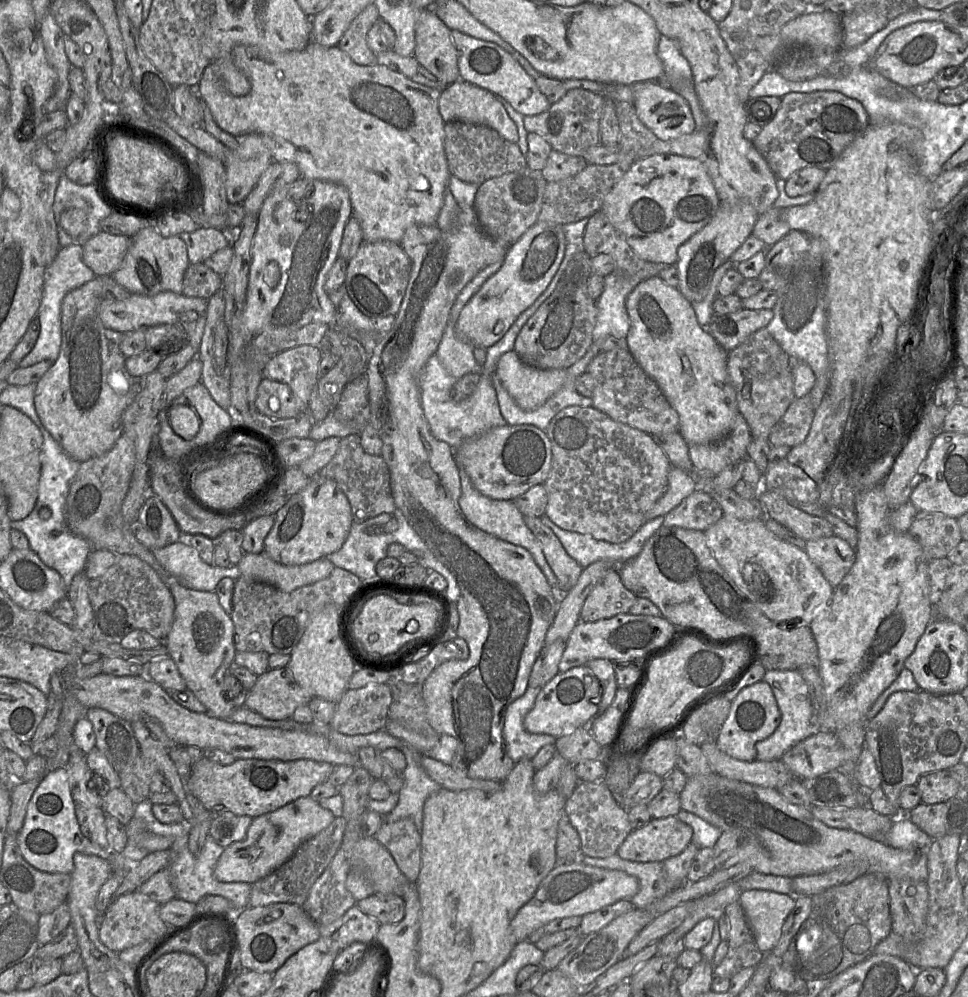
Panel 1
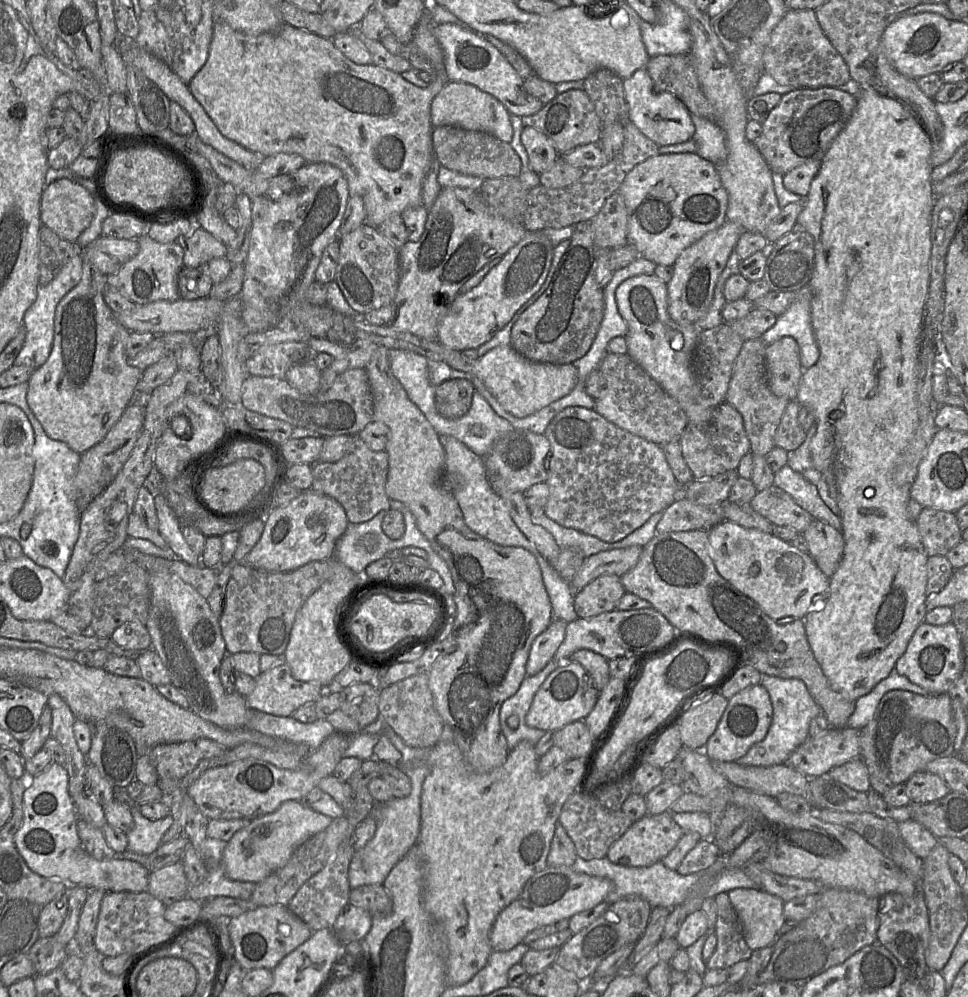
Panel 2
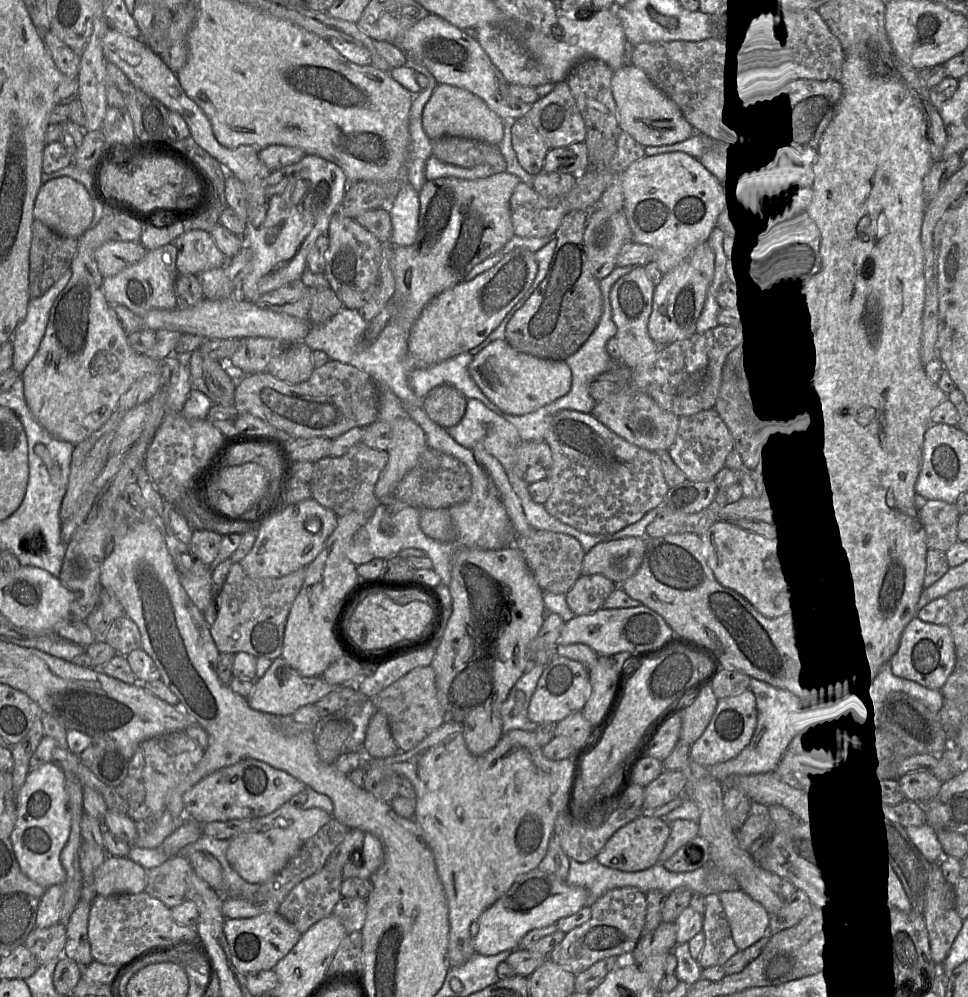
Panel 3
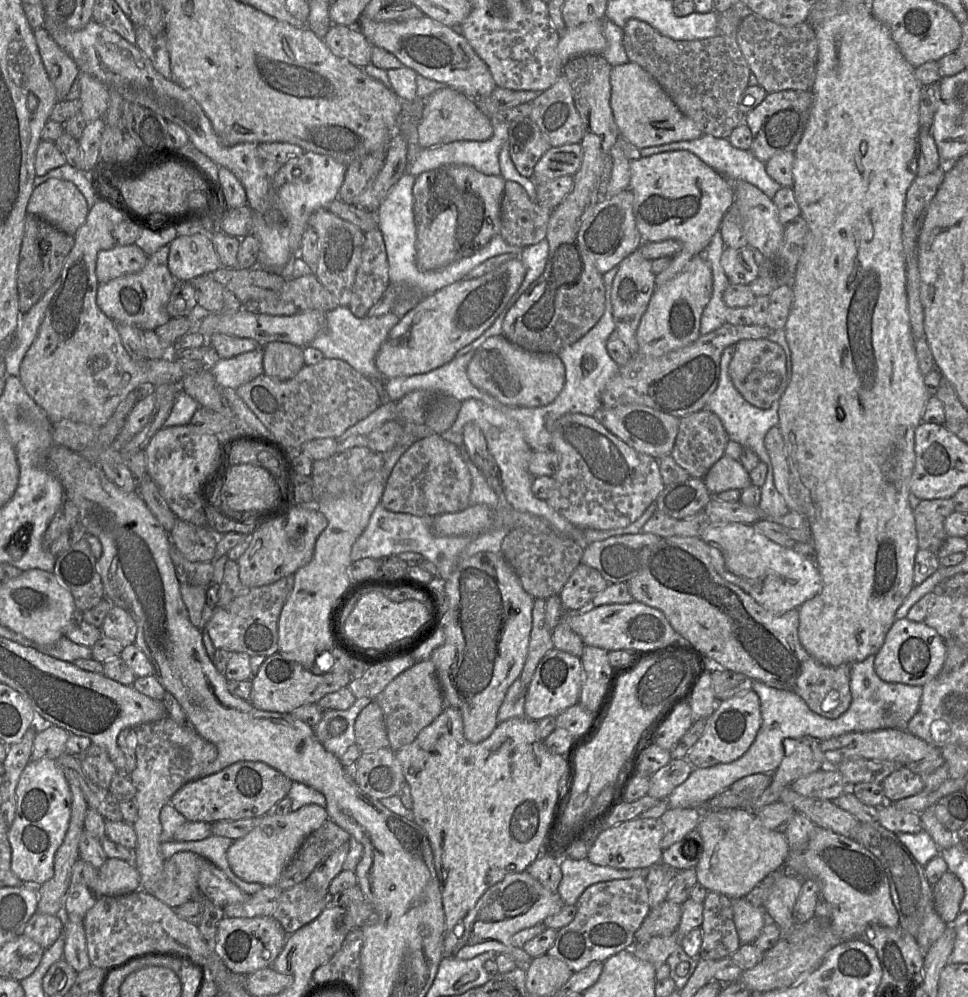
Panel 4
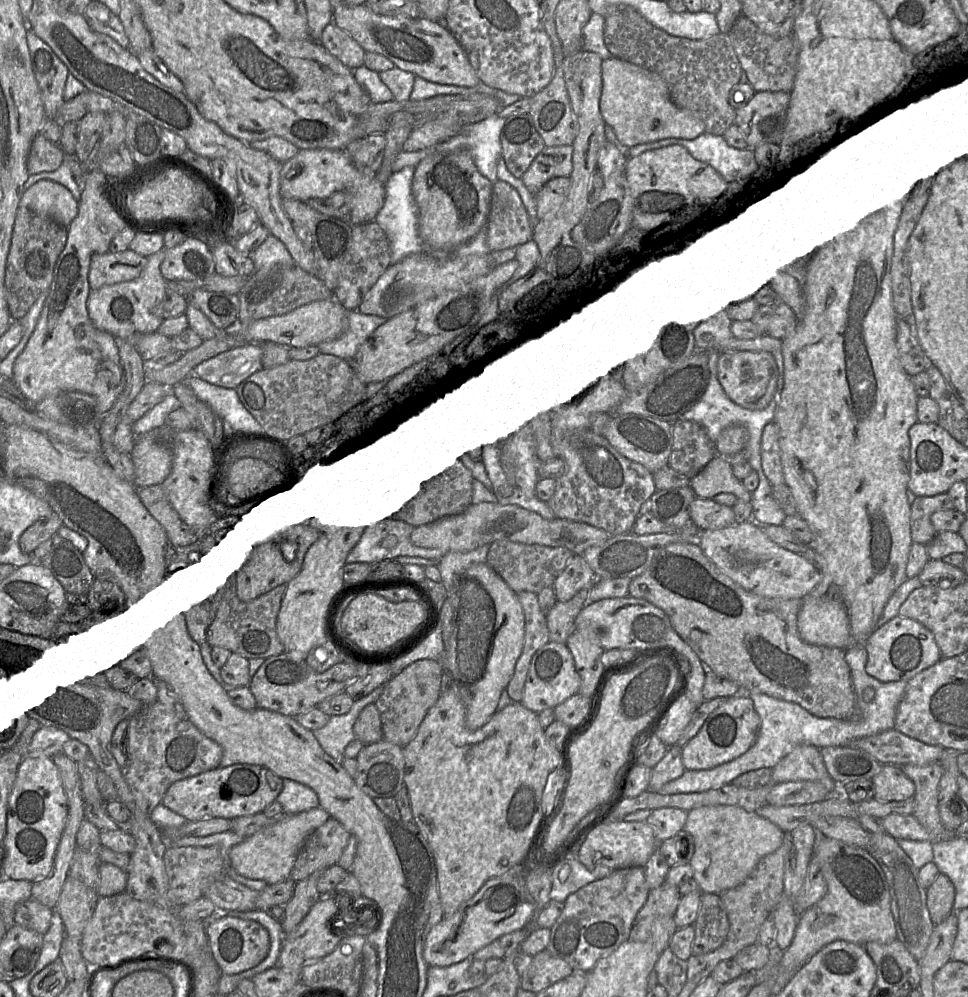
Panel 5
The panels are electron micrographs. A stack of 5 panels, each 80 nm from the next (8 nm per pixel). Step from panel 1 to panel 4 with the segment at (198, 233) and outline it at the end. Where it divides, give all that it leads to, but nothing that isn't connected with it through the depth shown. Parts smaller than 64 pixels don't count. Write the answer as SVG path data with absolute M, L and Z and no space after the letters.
M209 234L177 237L168 246L168 268L177 281L189 281L222 267Z

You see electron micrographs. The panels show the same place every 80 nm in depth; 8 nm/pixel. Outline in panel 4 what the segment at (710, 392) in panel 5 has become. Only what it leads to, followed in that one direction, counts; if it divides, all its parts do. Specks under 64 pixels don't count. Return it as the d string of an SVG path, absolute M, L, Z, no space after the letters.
M727 347L721 356L720 375L716 390L705 405L706 410L716 414L721 420L730 440L738 442L742 447L749 448L757 454L760 462L771 464L769 455L764 445L764 438L771 427L778 426L779 402L774 401L767 409L761 409L751 405L735 388L730 375L729 364L734 353L734 347Z

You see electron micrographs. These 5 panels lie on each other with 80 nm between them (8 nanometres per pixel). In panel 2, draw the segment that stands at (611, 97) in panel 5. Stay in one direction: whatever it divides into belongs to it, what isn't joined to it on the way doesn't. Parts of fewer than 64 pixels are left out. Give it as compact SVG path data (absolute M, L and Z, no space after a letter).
M646 68L623 80L628 117L636 127L659 146L683 143L695 134L695 124L686 105L672 93L657 87Z

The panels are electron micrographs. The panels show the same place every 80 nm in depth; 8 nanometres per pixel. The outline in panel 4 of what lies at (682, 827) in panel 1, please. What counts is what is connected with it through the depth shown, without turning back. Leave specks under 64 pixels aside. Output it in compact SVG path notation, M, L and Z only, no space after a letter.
M636 818L602 830L588 851L587 859L599 866L616 869L650 868L662 860L664 826L660 819Z

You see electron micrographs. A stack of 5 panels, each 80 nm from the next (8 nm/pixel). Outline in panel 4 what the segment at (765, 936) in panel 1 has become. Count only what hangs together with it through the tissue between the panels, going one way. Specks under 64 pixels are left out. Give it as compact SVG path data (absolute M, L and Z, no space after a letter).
M744 897L731 899L734 923L742 944L754 944L770 921L764 909L753 906Z

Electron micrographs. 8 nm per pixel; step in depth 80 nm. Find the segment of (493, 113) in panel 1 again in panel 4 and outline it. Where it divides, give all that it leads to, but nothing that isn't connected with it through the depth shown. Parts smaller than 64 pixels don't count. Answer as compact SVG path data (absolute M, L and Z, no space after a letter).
M445 87L427 98L417 131L419 145L428 149L454 141L488 140L493 135L493 123L470 97L451 87Z

